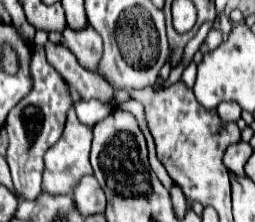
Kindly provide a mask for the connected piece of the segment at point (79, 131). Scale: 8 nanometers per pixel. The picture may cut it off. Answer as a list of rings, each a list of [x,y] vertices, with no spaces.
[[[72,93],[72,107],[68,111],[68,117],[66,117],[66,127],[64,127],[64,133],[62,137],[56,141],[56,145],[52,145],[48,151],[46,151],[46,169],[44,169],[44,191],[46,193],[70,193],[72,191],[72,183],[78,183],[80,177],[84,175],[92,175],[92,167],[90,167],[90,161],[88,161],[88,155],[90,155],[90,141],[92,141],[92,127],[88,125],[82,125],[76,117],[76,111],[74,111],[74,103],[80,101],[78,93]]]

